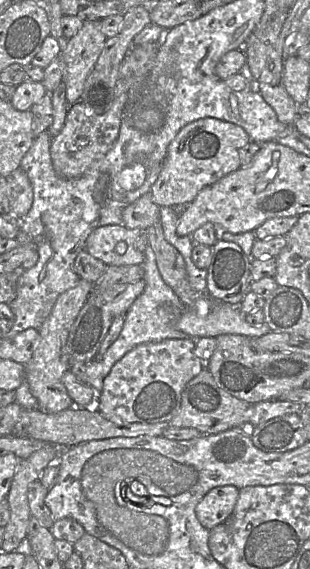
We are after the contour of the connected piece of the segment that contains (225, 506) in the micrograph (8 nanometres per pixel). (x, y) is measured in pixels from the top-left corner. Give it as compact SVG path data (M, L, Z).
M232 485L217 486L209 490L196 505L200 524L208 530L224 522L233 512L239 489Z

